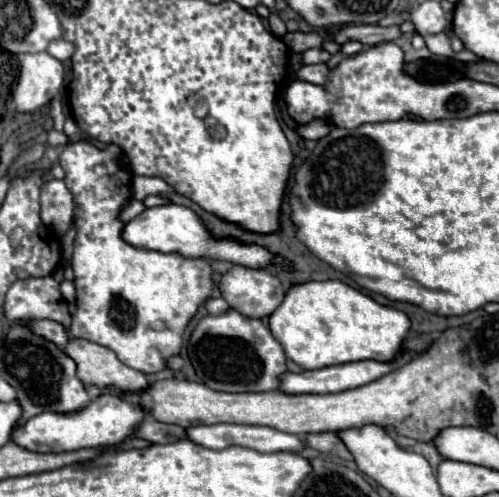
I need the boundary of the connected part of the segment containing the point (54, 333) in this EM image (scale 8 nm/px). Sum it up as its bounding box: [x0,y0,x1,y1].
[17,320,69,348]

